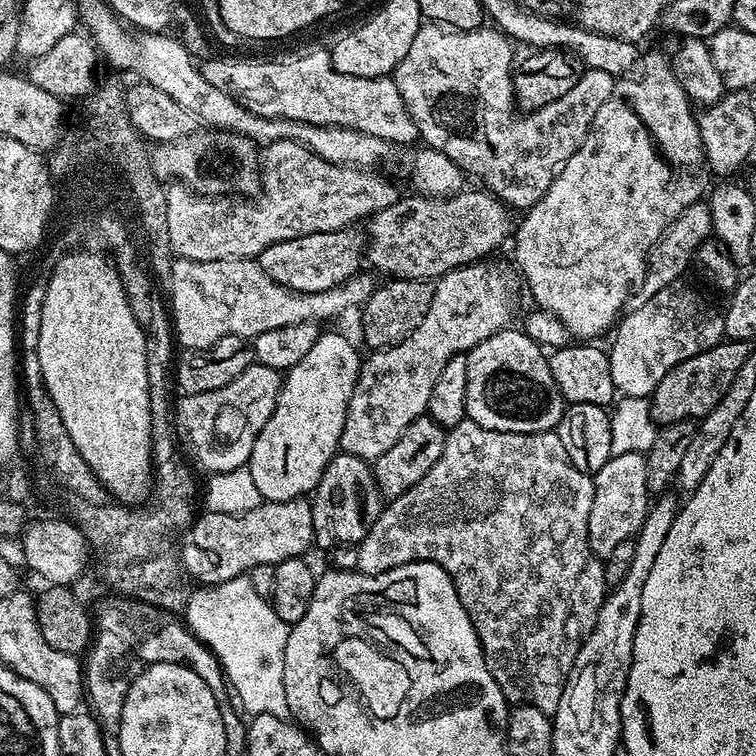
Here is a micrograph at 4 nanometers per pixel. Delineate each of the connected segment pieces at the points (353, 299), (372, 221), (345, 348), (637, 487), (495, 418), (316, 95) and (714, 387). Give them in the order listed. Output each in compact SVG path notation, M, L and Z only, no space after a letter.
M252 258L246 260L172 261L171 323L179 347L184 350L209 348L223 336L255 338L266 330L298 322L325 322L347 308L359 309L370 298L374 281L357 274L345 284L321 292L291 292L283 288Z
M461 190L454 196L425 196L423 194L401 195L386 210L378 210L366 220L366 260L388 278L414 278L431 280L444 276L450 270L464 264L483 261L504 239L514 232L513 213L503 200L487 190L468 192Z
M325 331L316 339L314 346L310 346L310 354L288 369L280 385L274 414L270 414L266 426L262 426L246 465L250 470L250 478L254 478L254 486L258 486L261 501L299 500L315 492L326 466L337 455L340 447L348 403L354 394L361 363L361 353L356 353L355 346L346 337Z
M645 453L618 454L612 456L592 476L594 503L590 506L588 523L588 548L595 556L609 556L613 550L640 531L650 507L648 491L648 461Z
M519 327L490 334L466 353L466 417L486 430L551 432L559 429L566 401L550 374L545 349Z
M328 50L308 52L301 60L284 60L281 64L276 60L208 60L202 64L202 71L210 86L218 86L218 90L230 94L230 98L256 116L353 128L396 146L418 140L414 119L402 100L395 79L338 74Z
M725 339L710 350L702 350L702 354L694 354L694 358L686 358L686 362L678 362L678 366L674 366L652 391L652 419L657 425L683 420L699 422L722 402L722 398L726 398L726 390L730 390L734 378L738 378L738 370L742 370L752 351L754 348L749 341Z

